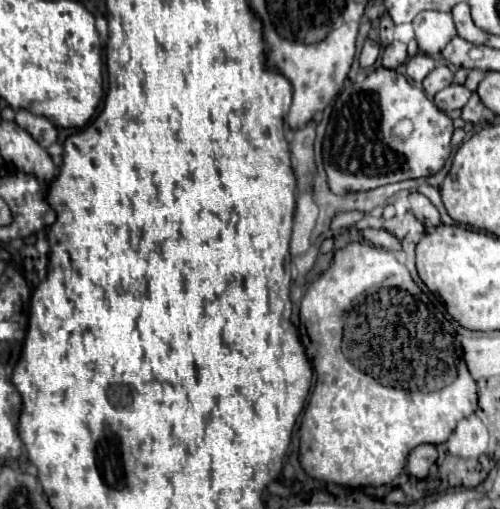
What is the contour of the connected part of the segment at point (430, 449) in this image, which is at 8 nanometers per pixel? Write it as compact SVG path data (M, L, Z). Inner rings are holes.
M420 444L410 452L406 472L414 478L424 480L424 478L428 478L428 470L436 460L438 460L436 446L434 444Z

